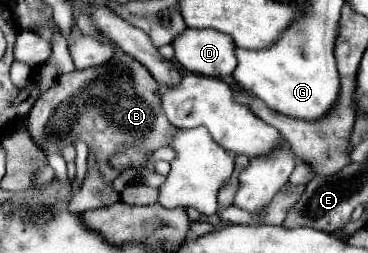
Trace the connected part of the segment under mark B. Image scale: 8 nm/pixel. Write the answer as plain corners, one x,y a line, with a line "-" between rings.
117,50
113,62
93,70
75,70
63,74
45,94
39,96
29,112
33,140
39,148
59,152
65,142
73,142
73,136
83,138
91,148
97,150
97,164
105,180
113,182
117,172
107,160
123,144
135,144
147,152
167,146
165,134
173,130
173,126
159,108
155,92
157,82
145,70
145,66

